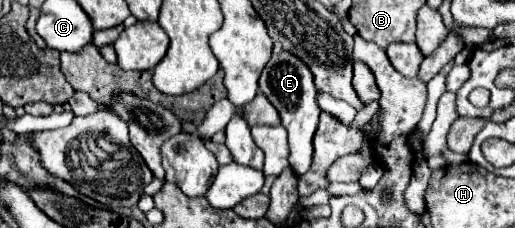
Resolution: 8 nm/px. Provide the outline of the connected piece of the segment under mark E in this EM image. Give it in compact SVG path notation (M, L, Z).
M280 52L270 58L258 84L260 84L262 94L278 110L282 126L288 130L288 150L290 150L288 162L290 162L292 172L296 176L306 174L312 164L312 136L316 132L318 116L320 116L320 108L316 104L316 88L314 88L312 72L308 70L308 66L302 60L298 60L290 52Z

